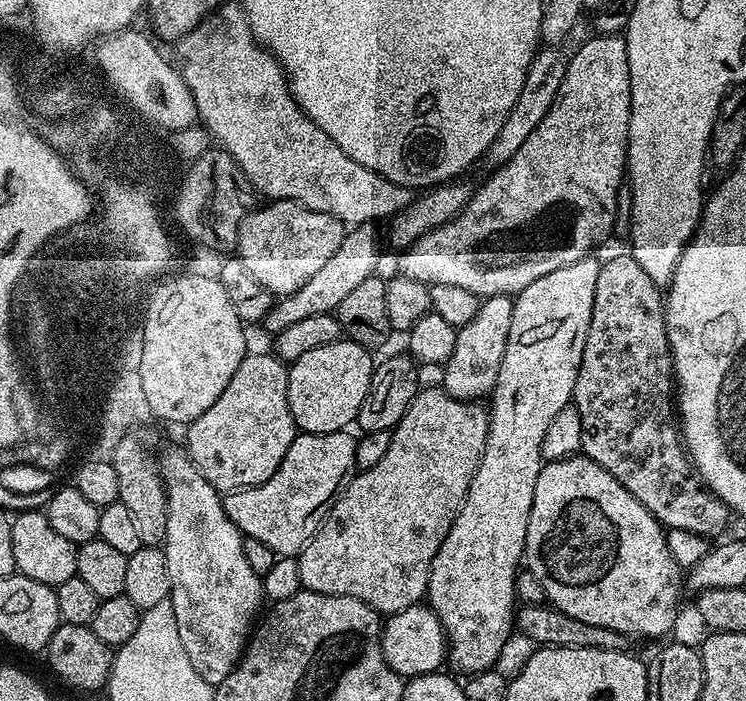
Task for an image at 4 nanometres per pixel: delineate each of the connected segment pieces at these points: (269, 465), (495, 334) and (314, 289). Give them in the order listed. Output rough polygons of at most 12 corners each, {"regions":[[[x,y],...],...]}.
{"regions":[[[245,356],[186,451],[221,493],[255,488],[298,435],[289,365]],[[489,296],[456,329],[442,368],[465,402],[495,388],[510,338],[511,296]],[[371,223],[264,317],[272,334],[336,307],[377,271]]]}

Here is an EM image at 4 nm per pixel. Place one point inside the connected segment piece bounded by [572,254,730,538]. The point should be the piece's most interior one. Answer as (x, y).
(625, 396)

